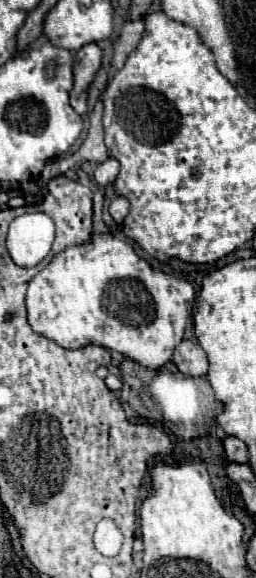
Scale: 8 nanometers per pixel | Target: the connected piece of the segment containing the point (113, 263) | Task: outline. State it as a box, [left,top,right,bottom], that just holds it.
[26,235,194,369]

